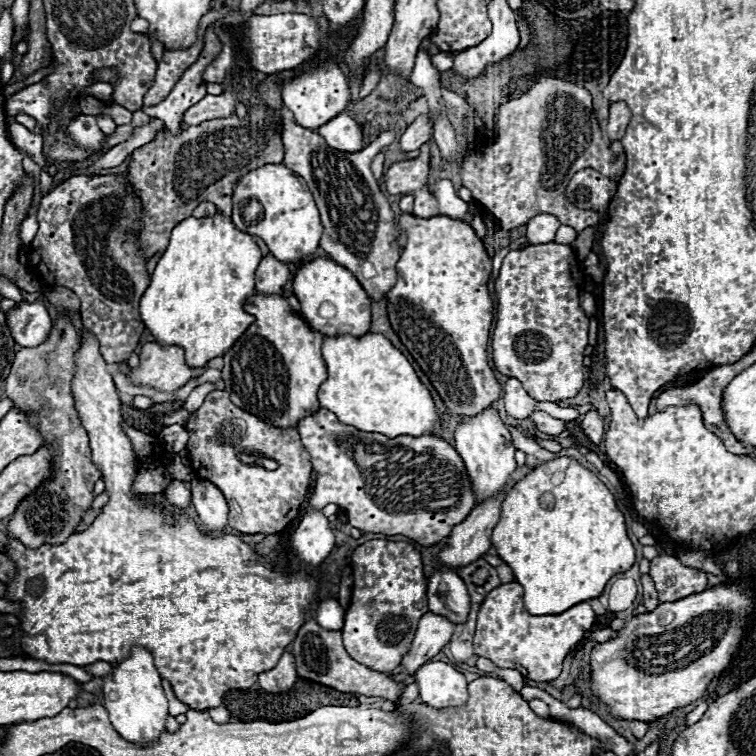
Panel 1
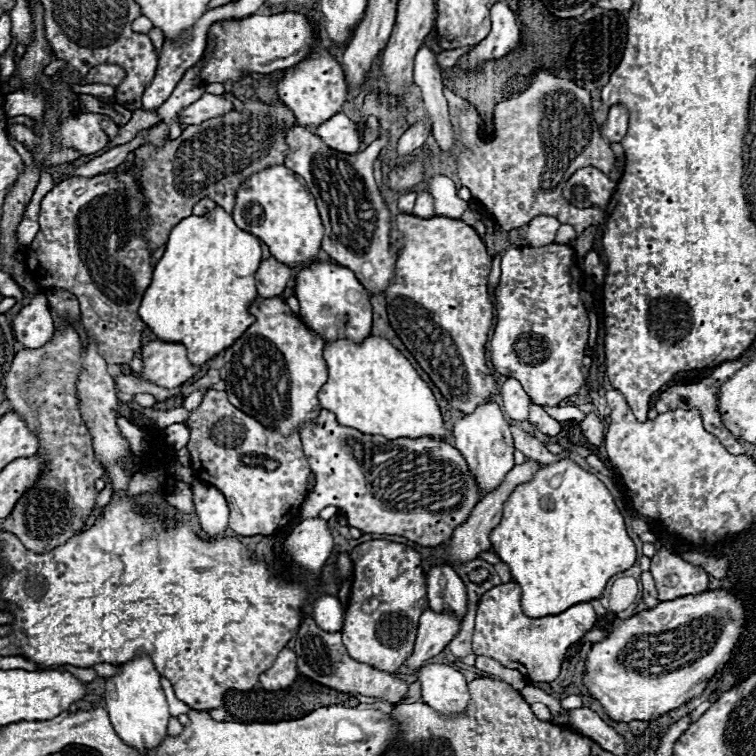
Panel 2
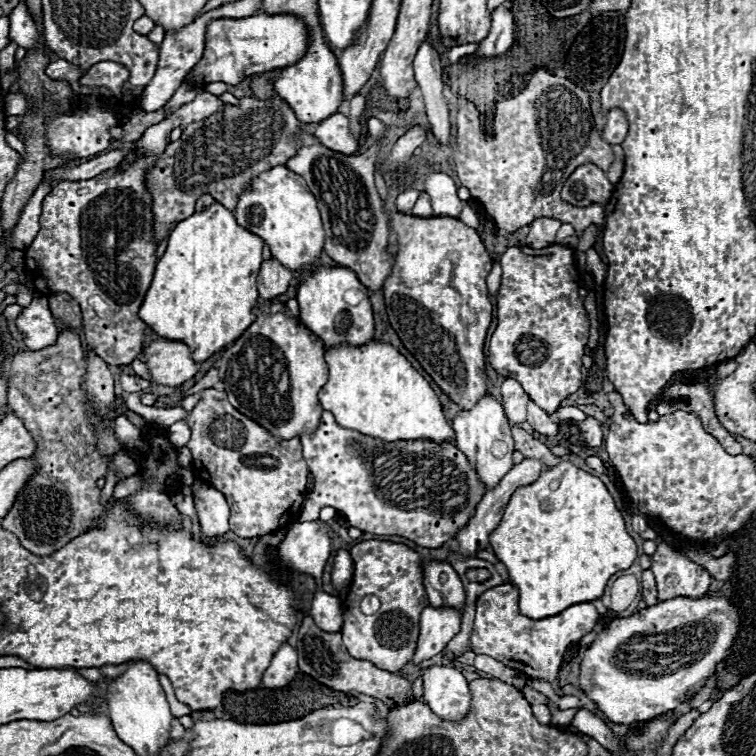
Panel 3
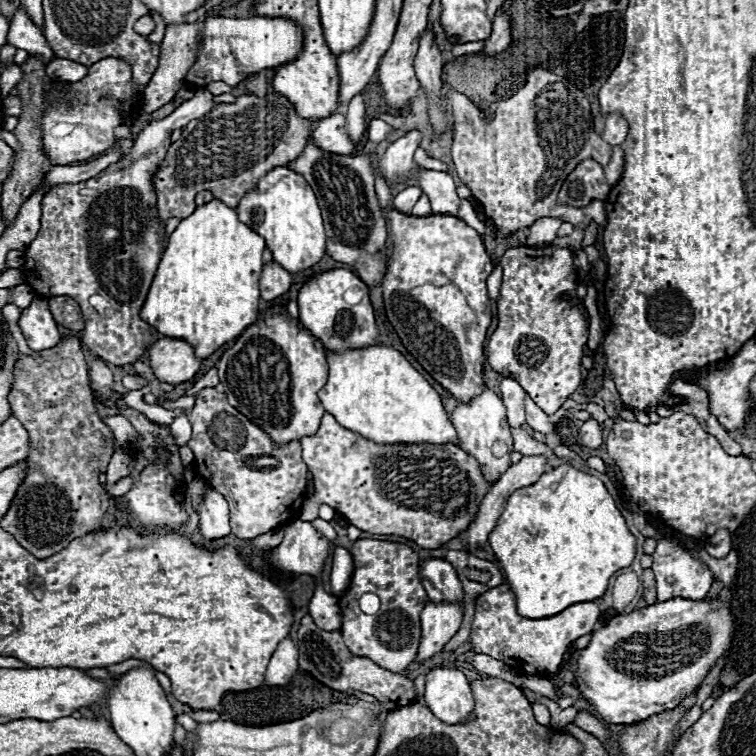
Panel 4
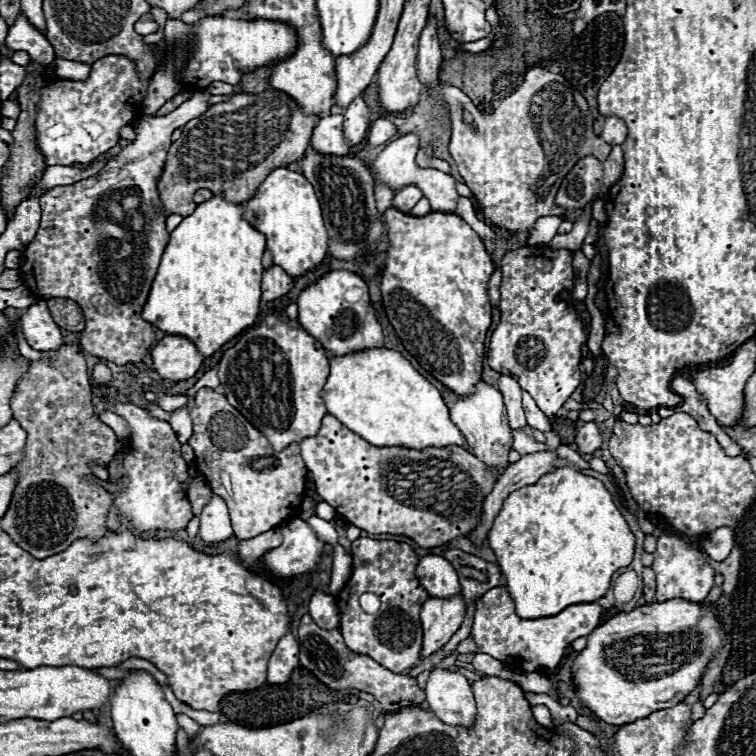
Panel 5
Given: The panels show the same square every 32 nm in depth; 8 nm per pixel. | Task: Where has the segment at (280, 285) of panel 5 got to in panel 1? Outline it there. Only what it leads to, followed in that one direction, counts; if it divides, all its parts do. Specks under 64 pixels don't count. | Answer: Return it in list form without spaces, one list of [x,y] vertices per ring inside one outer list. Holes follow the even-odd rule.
[[[266,254],[256,270],[256,290],[262,294],[280,294],[288,278],[290,278],[290,266],[278,262],[272,254]]]

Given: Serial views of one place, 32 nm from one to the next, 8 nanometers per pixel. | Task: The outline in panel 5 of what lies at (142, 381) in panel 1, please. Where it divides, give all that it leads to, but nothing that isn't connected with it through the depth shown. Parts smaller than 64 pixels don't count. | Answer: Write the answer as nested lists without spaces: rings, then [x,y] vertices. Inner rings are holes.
[[[164,336],[156,346],[152,346],[150,356],[156,374],[170,382],[192,378],[204,360],[196,346],[184,336]]]

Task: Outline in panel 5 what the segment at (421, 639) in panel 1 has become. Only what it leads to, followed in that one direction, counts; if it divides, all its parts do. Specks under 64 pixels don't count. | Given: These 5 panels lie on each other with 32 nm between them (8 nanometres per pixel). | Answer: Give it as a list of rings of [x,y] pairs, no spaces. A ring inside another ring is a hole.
[[[462,596],[454,598],[428,598],[422,606],[422,650],[420,658],[428,658],[438,652],[460,628],[466,614],[466,604]]]

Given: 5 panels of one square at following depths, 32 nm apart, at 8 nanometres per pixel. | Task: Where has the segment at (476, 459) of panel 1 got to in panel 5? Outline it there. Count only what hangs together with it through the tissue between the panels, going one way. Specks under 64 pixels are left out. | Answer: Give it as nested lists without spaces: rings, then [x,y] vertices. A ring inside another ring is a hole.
[[[486,382],[478,384],[478,392],[468,396],[468,398],[460,398],[452,410],[450,410],[450,418],[452,422],[458,426],[460,434],[466,440],[466,450],[470,454],[474,454],[480,462],[484,462],[488,468],[502,472],[506,470],[508,462],[508,452],[512,450],[512,436],[510,436],[510,426],[506,422],[506,408],[502,402],[502,394],[492,388]]]

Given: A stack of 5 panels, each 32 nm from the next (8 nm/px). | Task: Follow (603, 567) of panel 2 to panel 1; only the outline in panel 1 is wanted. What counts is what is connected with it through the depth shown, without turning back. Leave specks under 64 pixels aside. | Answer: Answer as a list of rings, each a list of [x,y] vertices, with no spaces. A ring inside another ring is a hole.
[[[570,456],[542,462],[526,478],[516,482],[502,502],[502,514],[492,532],[492,544],[498,556],[514,570],[516,582],[524,588],[524,606],[534,616],[560,614],[580,602],[598,598],[612,576],[630,570],[634,564],[634,546],[626,534],[624,516],[612,492],[594,472]]]

